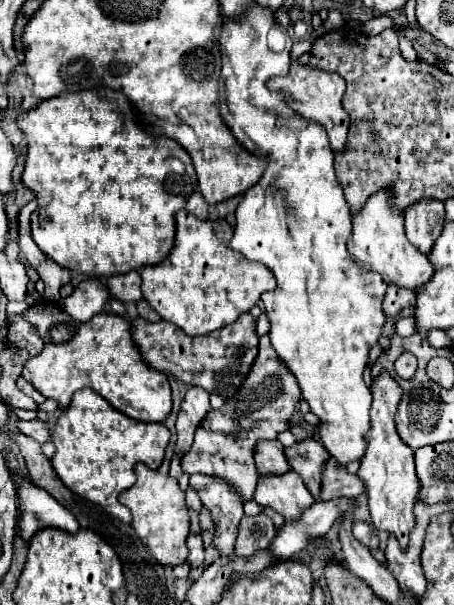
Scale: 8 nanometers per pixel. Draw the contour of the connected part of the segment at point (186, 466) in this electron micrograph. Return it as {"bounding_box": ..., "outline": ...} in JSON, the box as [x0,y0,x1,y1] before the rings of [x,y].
{"bounding_box":[182,337,302,501],"outline":[[[260,337],[258,357],[240,389],[240,393],[226,401],[220,411],[210,411],[198,425],[194,443],[190,451],[182,457],[184,473],[202,473],[214,475],[230,481],[234,489],[244,497],[244,501],[254,497],[258,471],[252,463],[252,451],[256,441],[260,439],[276,439],[276,435],[290,427],[290,419],[302,401],[302,391],[298,389],[298,381],[294,375],[278,361],[270,345],[270,337]]]}

